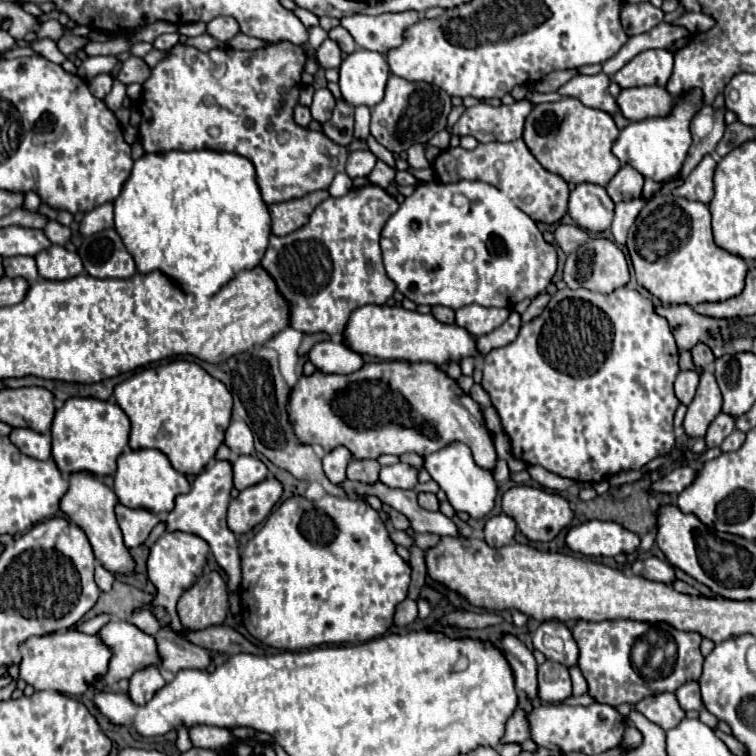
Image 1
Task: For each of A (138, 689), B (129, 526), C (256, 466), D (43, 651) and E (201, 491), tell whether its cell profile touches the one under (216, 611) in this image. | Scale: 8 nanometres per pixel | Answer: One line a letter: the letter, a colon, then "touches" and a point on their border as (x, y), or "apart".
A: apart
B: apart
C: apart
D: apart
E: touches (226, 583)

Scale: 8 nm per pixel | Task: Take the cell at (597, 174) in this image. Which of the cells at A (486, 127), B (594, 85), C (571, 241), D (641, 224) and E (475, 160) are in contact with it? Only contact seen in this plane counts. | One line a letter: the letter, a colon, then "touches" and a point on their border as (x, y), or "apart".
A: touches (524, 121)
B: touches (586, 105)
C: apart
D: apart
E: touches (542, 165)

